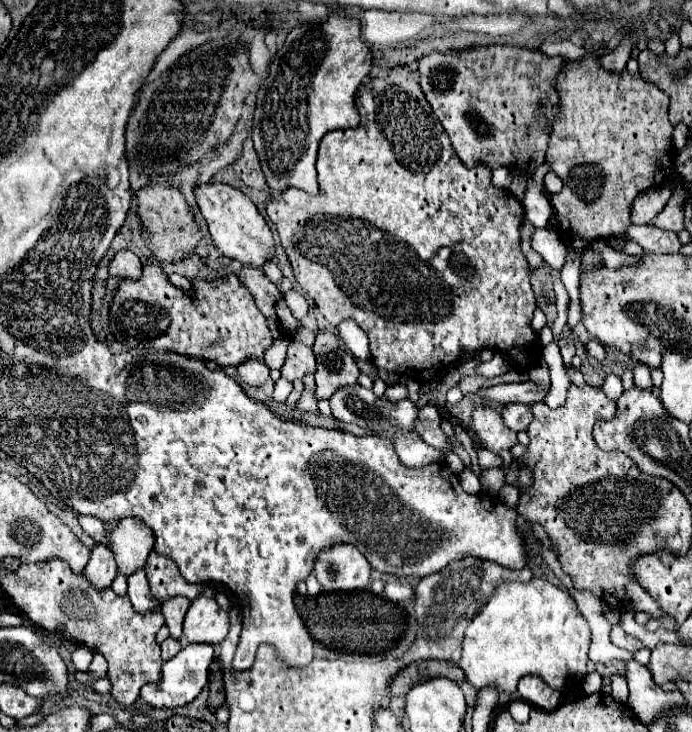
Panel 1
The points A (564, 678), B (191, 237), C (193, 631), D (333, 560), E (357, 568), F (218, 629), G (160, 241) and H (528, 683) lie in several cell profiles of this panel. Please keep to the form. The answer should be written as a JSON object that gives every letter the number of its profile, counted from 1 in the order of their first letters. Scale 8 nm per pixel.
{"A":1,"B":2,"C":3,"D":4,"E":4,"F":3,"G":2,"H":5}

